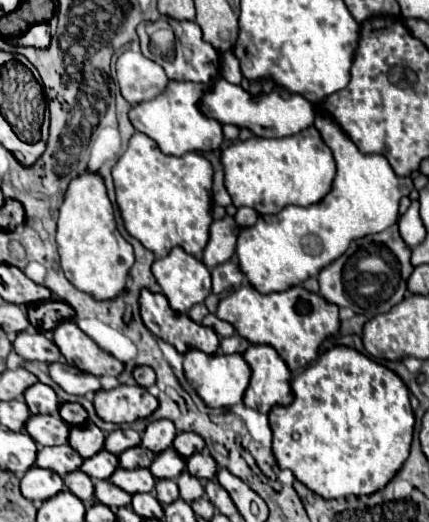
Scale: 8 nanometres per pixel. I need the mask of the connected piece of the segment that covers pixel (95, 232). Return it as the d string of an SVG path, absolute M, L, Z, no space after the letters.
M83 172L69 184L65 202L59 208L57 248L63 274L77 290L91 294L97 300L117 298L125 290L135 256L131 244L117 232L113 206L99 174Z

